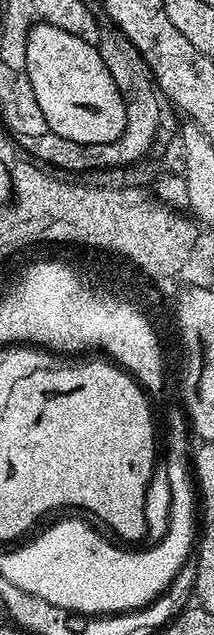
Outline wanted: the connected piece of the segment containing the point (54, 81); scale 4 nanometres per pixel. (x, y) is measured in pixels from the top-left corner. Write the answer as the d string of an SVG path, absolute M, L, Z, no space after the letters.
M38 23L29 32L26 41L24 73L28 76L35 100L46 117L46 124L58 137L66 141L78 141L82 145L106 145L122 137L126 129L124 96L118 85L114 85L114 77L110 77L110 69L106 69L97 47L87 44L73 33L55 28L54 25Z

